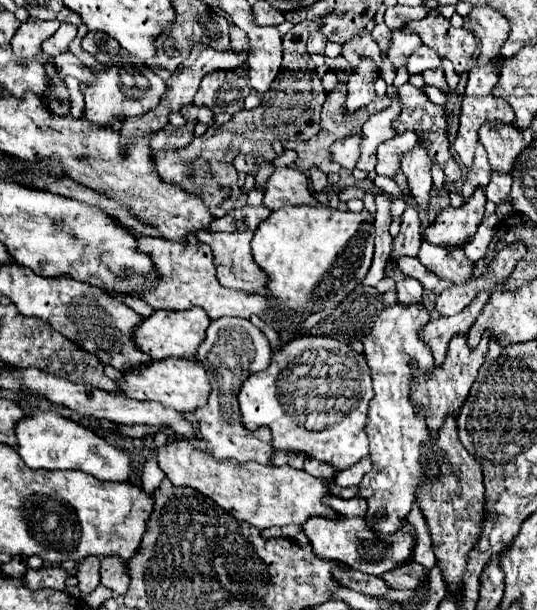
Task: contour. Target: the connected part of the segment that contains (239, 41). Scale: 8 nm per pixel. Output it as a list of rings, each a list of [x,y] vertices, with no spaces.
[[[234,24],[229,25],[231,47],[235,52],[244,51],[248,54],[250,47],[246,33]]]

